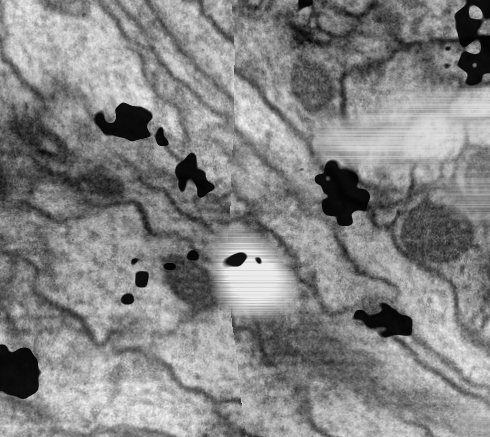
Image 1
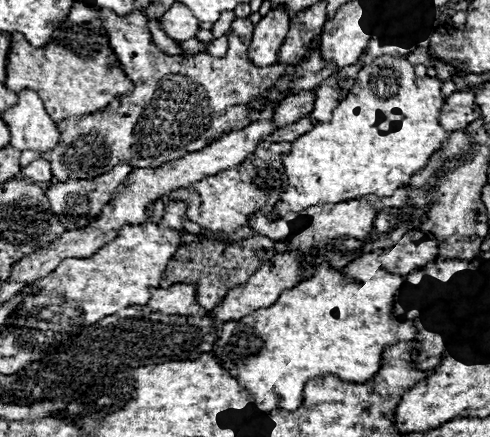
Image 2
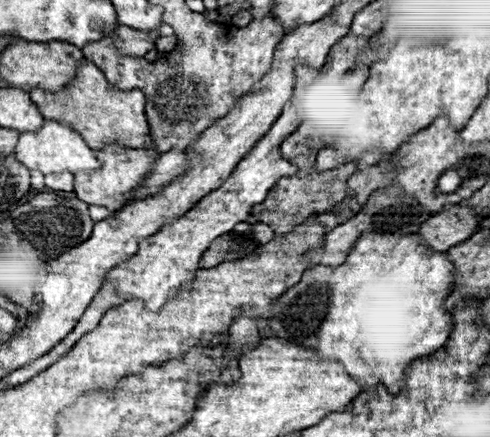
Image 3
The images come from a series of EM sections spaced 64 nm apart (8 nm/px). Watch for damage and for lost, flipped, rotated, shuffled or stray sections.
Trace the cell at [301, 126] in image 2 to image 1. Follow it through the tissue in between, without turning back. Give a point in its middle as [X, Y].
[128, 28]

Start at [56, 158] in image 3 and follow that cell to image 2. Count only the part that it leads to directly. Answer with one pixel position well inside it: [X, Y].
[31, 129]

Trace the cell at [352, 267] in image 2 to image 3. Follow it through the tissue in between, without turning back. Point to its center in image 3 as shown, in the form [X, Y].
[455, 224]

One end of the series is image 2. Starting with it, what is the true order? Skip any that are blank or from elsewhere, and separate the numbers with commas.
2, 1, 3

